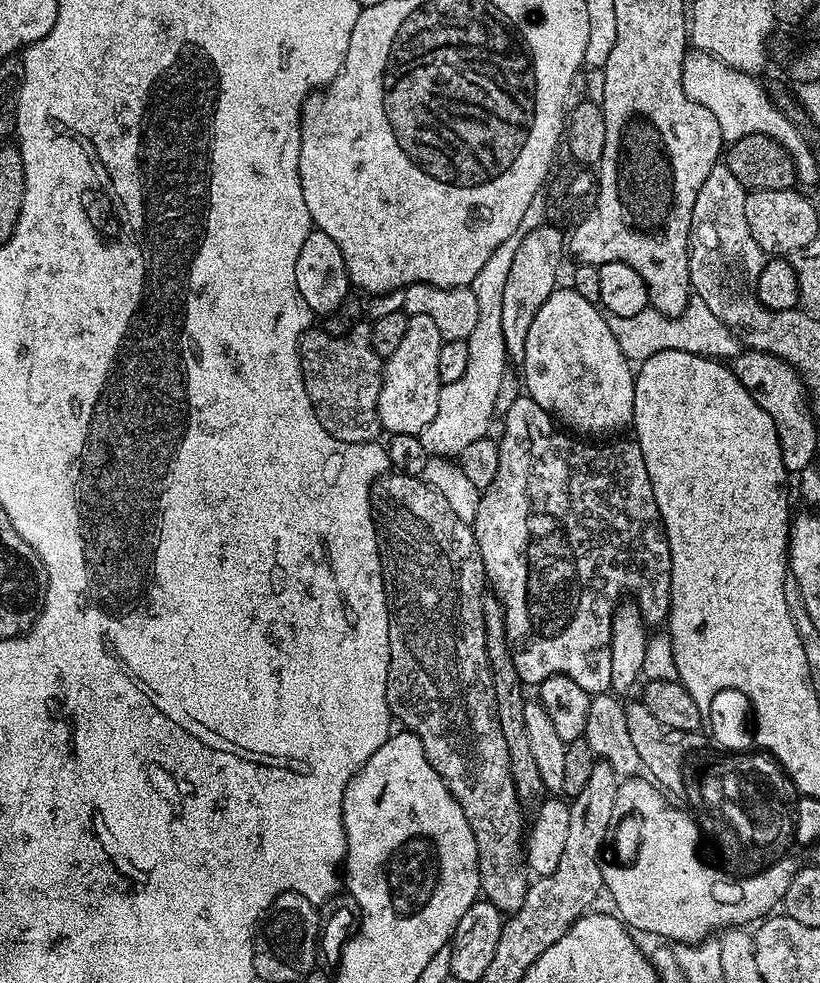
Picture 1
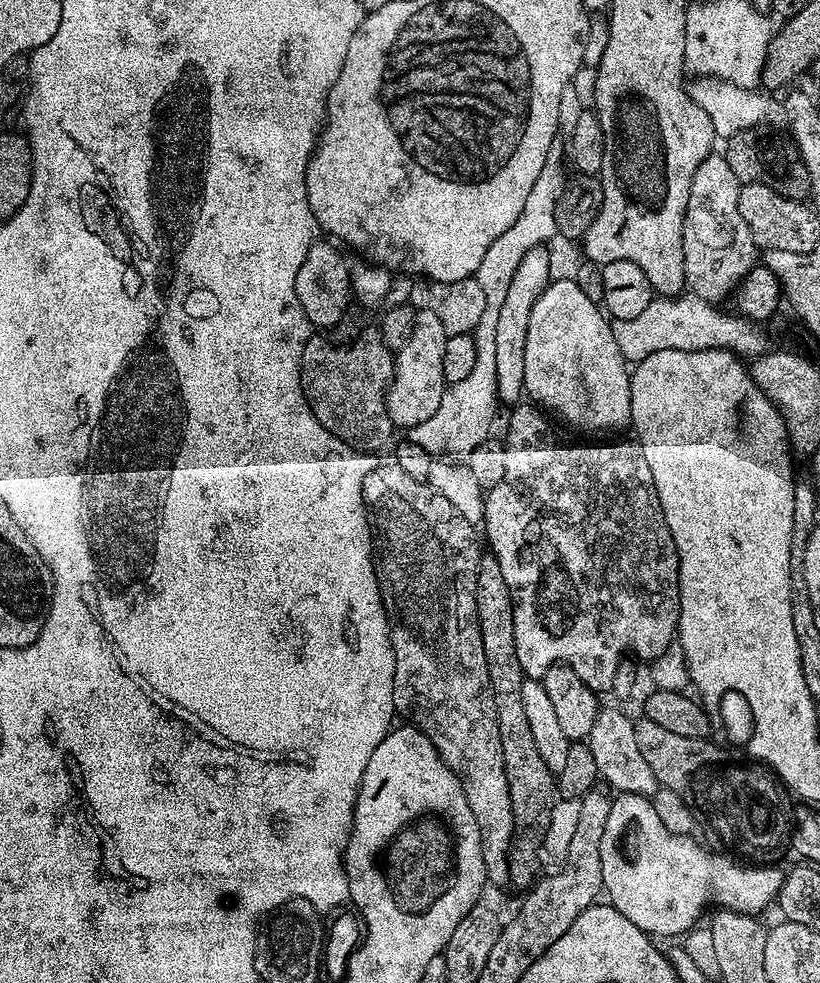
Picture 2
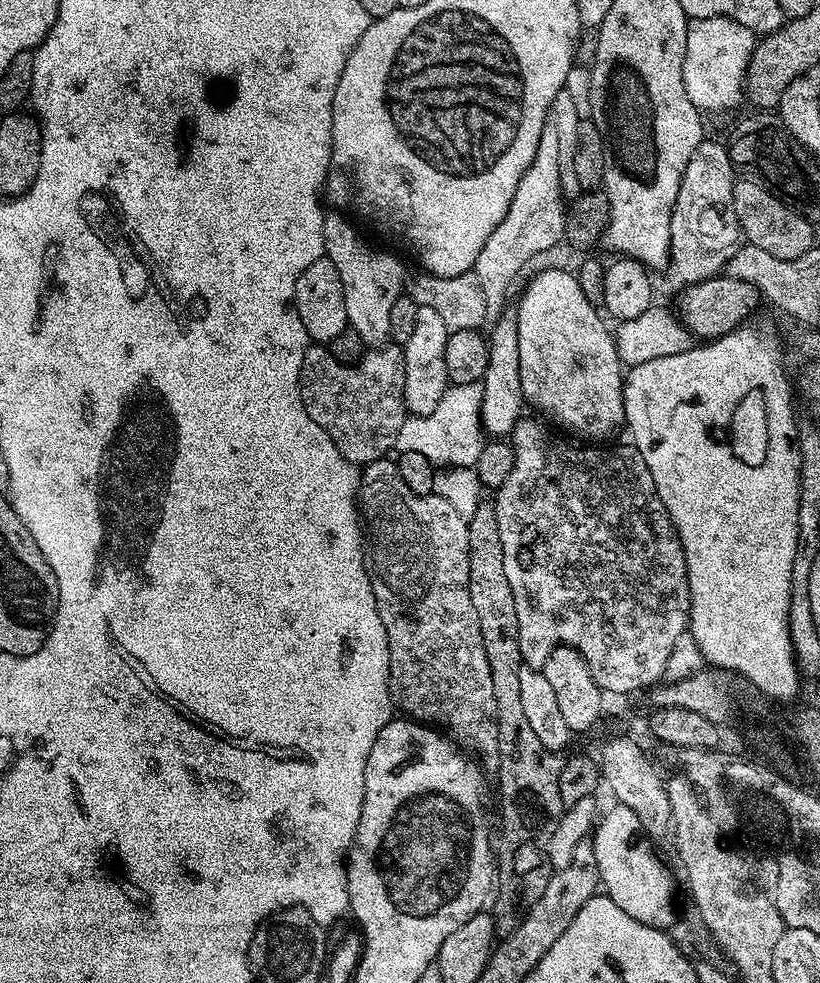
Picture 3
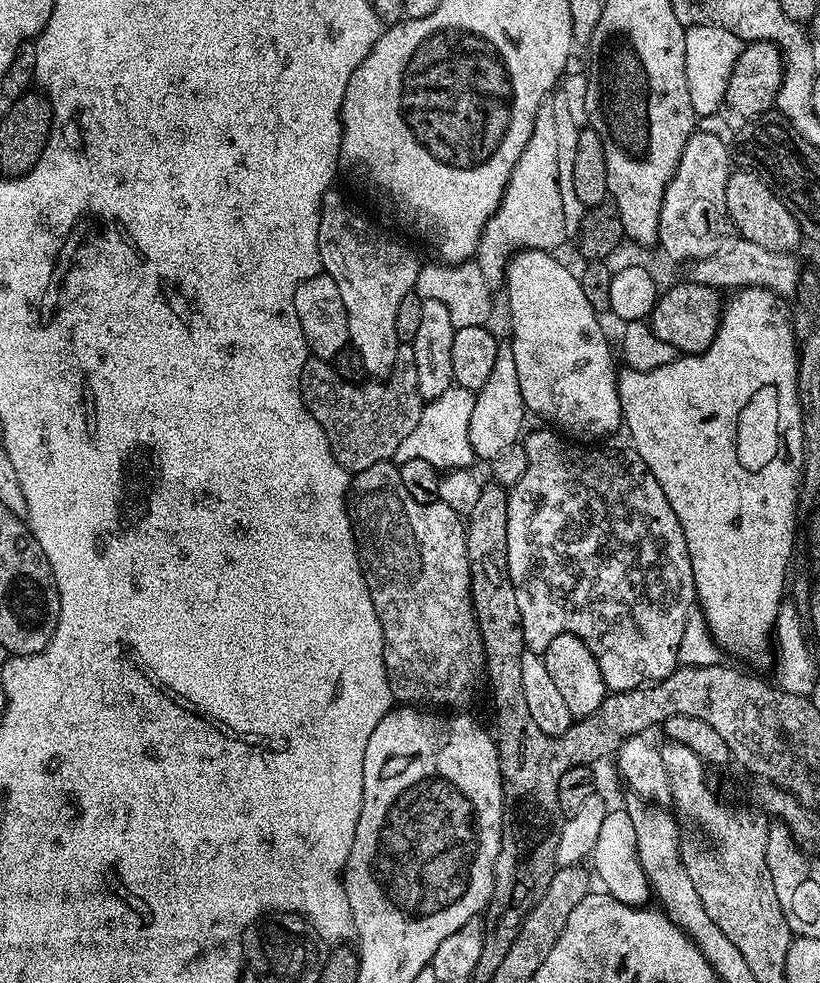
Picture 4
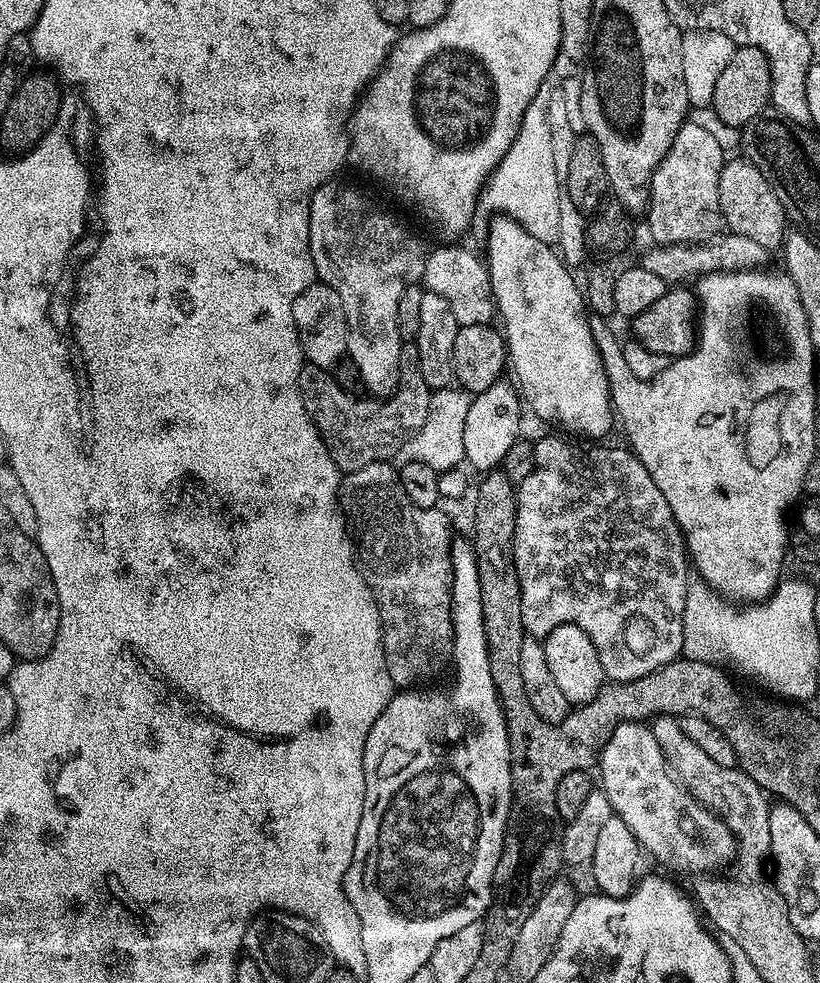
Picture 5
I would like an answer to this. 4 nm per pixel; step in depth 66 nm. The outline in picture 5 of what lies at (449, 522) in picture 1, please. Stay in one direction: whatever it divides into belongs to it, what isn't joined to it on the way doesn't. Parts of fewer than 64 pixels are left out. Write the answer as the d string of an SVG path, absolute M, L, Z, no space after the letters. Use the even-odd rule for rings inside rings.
M375 460L369 464L361 464L359 468L351 469L340 482L340 506L346 517L346 523L354 537L354 551L362 577L363 587L374 594L376 605L380 611L380 629L382 630L382 646L386 658L386 670L390 670L390 678L397 689L407 690L421 683L420 676L436 676L445 671L452 651L452 553L450 551L454 539L452 528L448 525L448 516L440 512L439 507L419 508L406 498L406 490L402 490L399 471L391 463Z

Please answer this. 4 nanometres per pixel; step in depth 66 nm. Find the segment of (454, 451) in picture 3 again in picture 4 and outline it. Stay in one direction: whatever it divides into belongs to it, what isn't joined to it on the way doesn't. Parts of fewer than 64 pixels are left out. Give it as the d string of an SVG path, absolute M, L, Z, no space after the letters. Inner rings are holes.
M455 386L427 401L414 430L402 438L394 457L395 463L402 465L410 462L410 458L422 458L422 462L430 462L430 466L441 470L472 468L478 460L474 446L470 446L470 417L474 415L475 401L476 393Z

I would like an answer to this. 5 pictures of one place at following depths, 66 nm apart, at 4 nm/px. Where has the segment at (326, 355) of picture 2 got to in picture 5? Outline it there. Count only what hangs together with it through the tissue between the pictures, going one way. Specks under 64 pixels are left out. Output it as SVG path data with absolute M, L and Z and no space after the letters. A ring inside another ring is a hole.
M408 342L401 347L400 385L385 400L359 400L358 397L344 392L343 386L332 375L331 371L305 363L300 372L300 397L328 447L330 458L334 458L341 469L359 468L361 464L369 464L375 460L391 461L399 448L415 432L422 430L422 422L426 422L426 414L430 414L433 389L428 387L420 373L415 343Z

